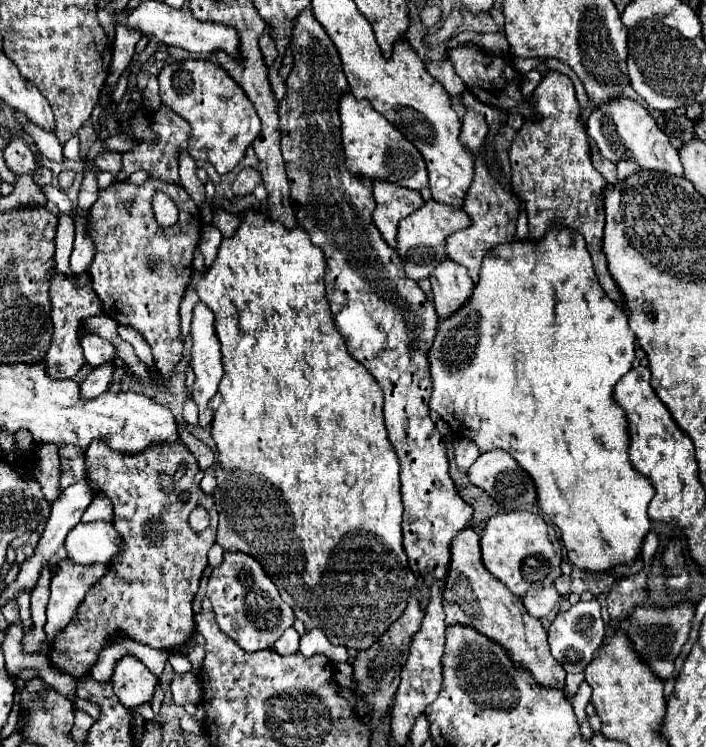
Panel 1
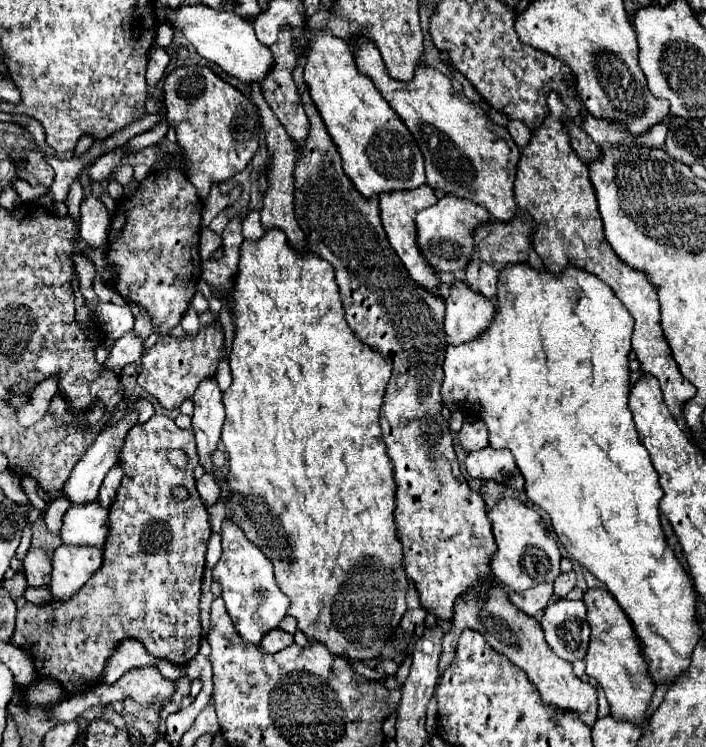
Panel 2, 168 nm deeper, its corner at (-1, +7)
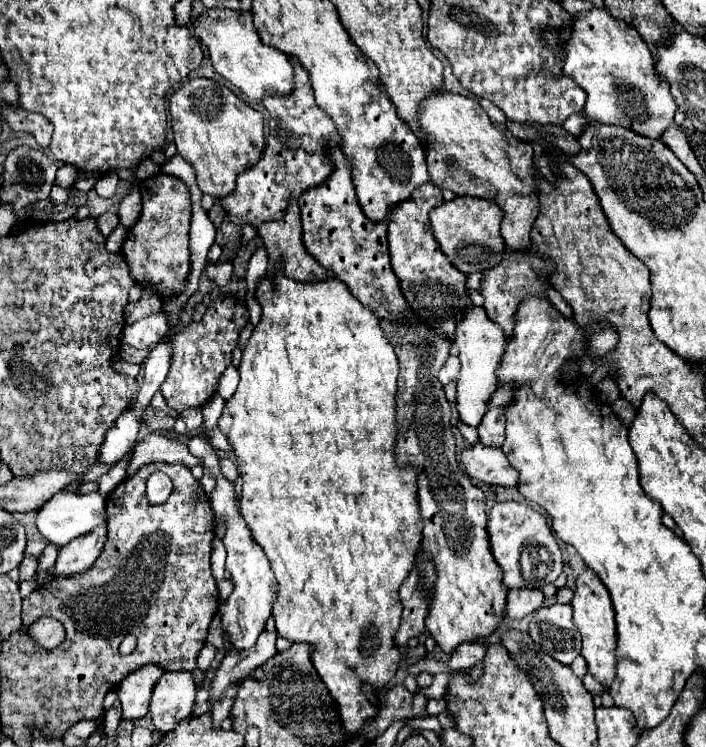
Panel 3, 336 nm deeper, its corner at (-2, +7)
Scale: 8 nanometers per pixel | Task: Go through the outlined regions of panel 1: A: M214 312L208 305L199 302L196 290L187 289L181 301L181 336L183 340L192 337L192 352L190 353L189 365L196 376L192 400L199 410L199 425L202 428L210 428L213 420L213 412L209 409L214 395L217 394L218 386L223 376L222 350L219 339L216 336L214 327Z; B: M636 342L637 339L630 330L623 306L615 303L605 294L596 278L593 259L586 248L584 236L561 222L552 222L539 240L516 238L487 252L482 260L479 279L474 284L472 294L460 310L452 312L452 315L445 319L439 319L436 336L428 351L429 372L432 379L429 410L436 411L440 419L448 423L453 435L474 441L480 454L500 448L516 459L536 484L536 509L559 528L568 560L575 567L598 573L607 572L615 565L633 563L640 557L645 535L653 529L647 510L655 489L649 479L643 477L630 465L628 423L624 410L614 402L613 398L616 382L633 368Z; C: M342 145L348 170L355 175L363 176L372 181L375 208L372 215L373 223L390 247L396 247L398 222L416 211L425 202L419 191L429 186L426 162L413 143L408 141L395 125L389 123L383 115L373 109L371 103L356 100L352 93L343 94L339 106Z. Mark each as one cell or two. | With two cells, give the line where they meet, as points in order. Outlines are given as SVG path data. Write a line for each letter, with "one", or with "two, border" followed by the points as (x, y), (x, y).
A: two, border (198, 302), (192, 307), (189, 334)
B: one
C: two, border (372, 181), (374, 179), (387, 180), (400, 186), (412, 188), (418, 192)

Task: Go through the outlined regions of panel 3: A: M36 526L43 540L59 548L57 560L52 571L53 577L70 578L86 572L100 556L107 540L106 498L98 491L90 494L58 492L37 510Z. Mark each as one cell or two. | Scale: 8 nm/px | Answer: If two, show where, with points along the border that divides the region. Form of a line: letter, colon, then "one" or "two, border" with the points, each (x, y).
A: two, border (105, 526), (102, 524), (88, 534), (74, 537), (59, 548)

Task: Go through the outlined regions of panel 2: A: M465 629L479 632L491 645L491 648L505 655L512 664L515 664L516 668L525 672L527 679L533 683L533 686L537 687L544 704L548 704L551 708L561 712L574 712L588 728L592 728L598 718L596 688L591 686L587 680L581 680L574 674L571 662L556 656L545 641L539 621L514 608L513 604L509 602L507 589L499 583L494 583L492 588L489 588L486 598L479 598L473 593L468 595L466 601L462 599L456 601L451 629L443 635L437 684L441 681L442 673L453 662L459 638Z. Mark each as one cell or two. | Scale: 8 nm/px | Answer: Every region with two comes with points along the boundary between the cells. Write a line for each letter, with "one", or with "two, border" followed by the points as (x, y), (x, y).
A: one

